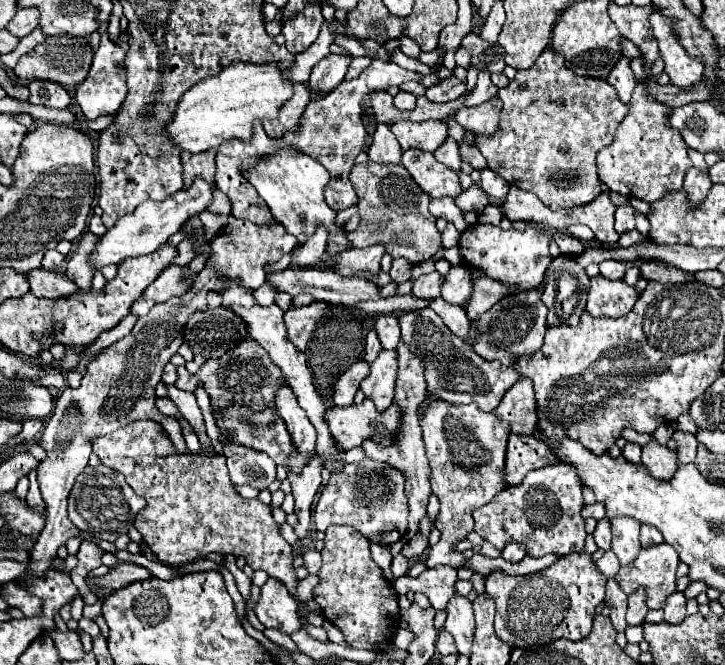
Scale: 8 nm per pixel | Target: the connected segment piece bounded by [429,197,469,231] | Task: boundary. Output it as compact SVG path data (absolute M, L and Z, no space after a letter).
M441 197L441 199L431 199L431 205L429 205L429 211L431 215L435 217L441 217L449 223L453 223L459 231L465 231L469 225L465 223L463 219L463 211L455 205L455 201L451 197Z

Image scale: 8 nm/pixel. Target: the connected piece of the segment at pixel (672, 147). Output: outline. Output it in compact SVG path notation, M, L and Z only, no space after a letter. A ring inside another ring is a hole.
M637 79L637 87L631 97L631 109L617 127L613 143L597 153L597 173L609 191L621 193L629 199L637 197L653 203L671 191L681 191L683 177L693 163L687 155L689 147L681 133L669 125L673 107L659 103L653 95L649 95L647 85L649 83L643 79Z

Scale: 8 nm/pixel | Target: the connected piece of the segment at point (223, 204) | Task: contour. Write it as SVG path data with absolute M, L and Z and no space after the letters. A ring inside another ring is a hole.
M217 189L215 197L213 197L213 203L207 207L207 211L217 213L217 215L231 215L231 203L229 203L227 195Z

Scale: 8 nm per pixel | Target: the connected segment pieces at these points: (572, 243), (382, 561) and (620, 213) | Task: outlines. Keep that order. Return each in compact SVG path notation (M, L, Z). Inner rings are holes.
M555 233L553 241L559 245L561 253L569 253L569 255L579 255L585 247L579 243L579 239L567 235L567 233Z
M371 543L371 555L375 557L375 563L385 571L385 575L391 575L391 553L387 545L375 545Z
M623 205L615 211L615 231L625 233L635 229L635 209L633 205Z

